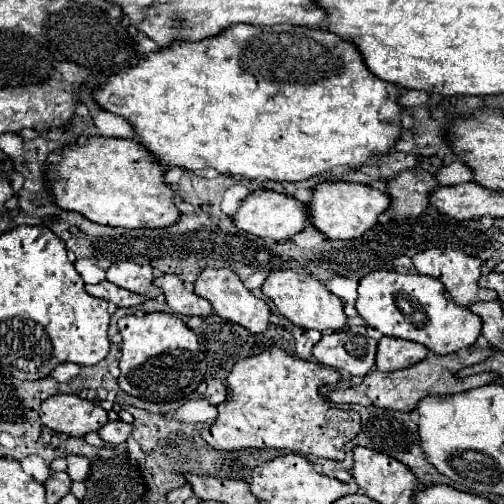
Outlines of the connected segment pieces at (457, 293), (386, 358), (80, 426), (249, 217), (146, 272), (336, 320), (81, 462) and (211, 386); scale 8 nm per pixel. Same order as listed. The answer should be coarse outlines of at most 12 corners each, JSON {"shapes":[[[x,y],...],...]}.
{"shapes":[[[460,250],[418,252],[418,274],[438,278],[458,306],[496,300],[478,286],[480,260]],[[382,336],[374,370],[402,370],[418,364],[422,344]],[[76,394],[42,402],[46,426],[68,436],[98,432],[108,414]],[[274,190],[250,192],[232,222],[272,240],[310,226],[306,206]],[[114,262],[106,280],[142,294],[160,296],[152,284],[152,268]],[[274,270],[262,292],[294,326],[346,326],[340,298],[312,276]],[[68,456],[68,476],[88,480],[88,458]],[[208,380],[204,398],[214,406],[226,400],[226,386],[220,380]]]}

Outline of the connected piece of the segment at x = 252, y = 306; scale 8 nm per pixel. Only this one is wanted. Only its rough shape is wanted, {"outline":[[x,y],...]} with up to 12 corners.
{"outline":[[206,268],[194,294],[220,318],[260,334],[268,304],[228,268]]}

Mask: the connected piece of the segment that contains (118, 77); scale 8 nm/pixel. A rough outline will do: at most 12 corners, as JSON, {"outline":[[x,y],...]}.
{"outline":[[322,28],[172,42],[94,90],[162,166],[298,182],[398,92]]}

